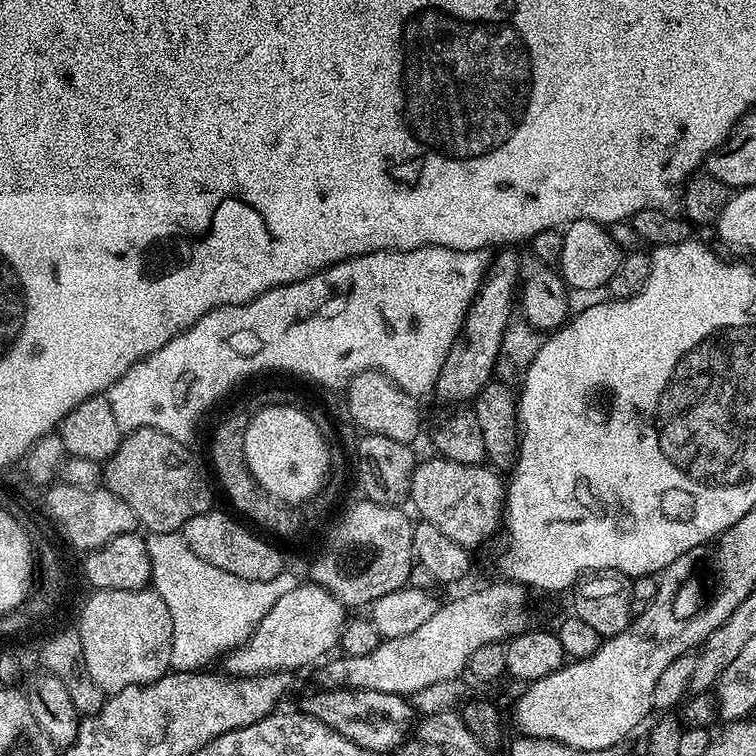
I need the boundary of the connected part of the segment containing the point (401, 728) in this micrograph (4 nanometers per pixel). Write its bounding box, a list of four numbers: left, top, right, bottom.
[302,688,413,754]

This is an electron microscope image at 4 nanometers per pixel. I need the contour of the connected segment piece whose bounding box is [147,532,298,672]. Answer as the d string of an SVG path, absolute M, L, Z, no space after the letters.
M158 532L147 537L150 566L152 567L151 587L166 602L166 610L170 610L170 618L174 626L174 642L172 643L172 668L177 672L195 672L203 669L212 659L223 657L234 648L240 647L245 640L252 637L252 631L266 618L266 614L282 598L282 594L290 594L290 590L298 587L298 579L292 570L285 570L273 580L258 582L238 578L234 574L226 574L226 570L218 570L218 566L210 566L194 550L190 550L183 535L175 532Z

